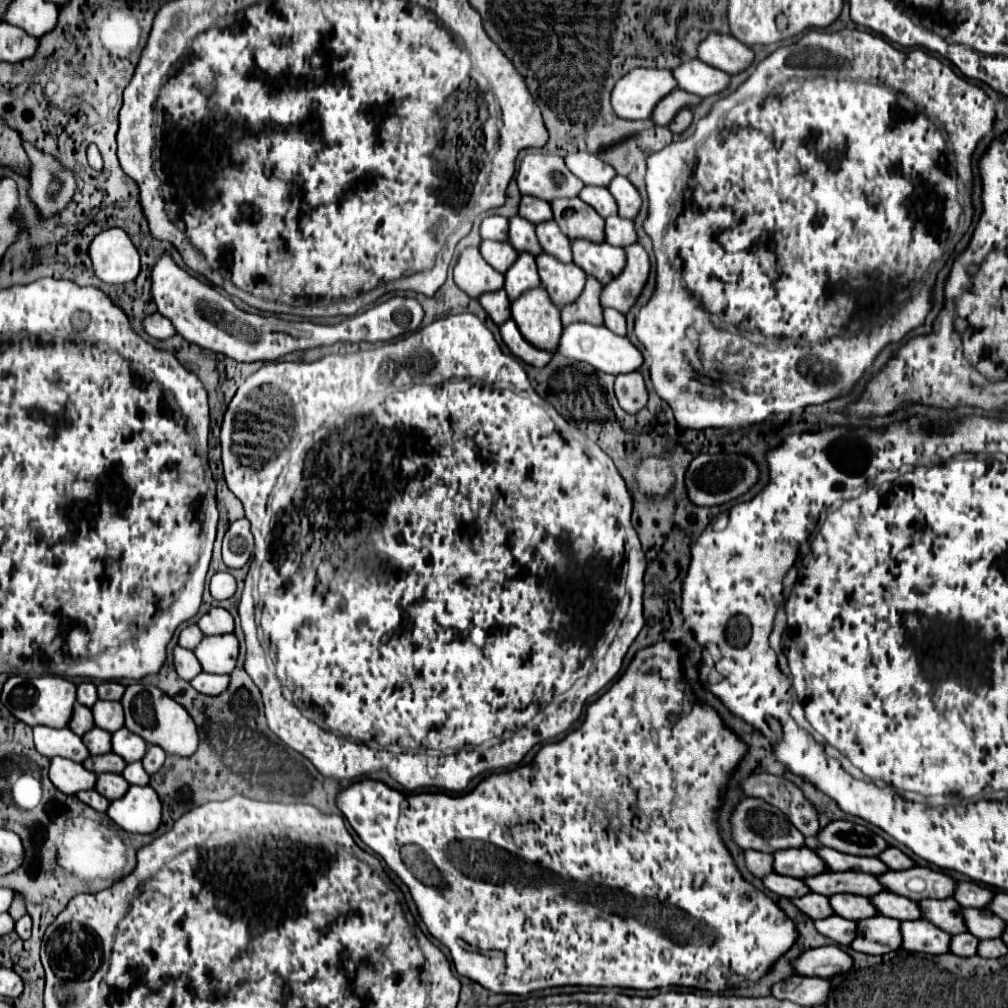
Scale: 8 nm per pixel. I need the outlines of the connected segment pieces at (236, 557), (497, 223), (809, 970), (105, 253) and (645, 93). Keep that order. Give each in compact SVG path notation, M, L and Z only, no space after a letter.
M247 518L235 520L223 538L223 562L227 568L243 568L253 554L253 534Z
M487 216L479 226L481 238L489 240L507 240L507 218L503 216Z
M839 946L811 948L789 962L799 976L831 978L851 968L851 958Z
M121 228L97 234L89 246L95 276L105 284L127 284L139 274L139 254Z
M633 68L617 80L611 92L611 106L625 120L649 118L655 102L675 88L677 82L667 68Z

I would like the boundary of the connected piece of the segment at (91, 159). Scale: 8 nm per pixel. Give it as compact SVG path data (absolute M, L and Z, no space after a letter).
M91 144L87 150L87 159L89 166L93 170L102 170L103 169L103 159L99 152L99 149L95 144Z

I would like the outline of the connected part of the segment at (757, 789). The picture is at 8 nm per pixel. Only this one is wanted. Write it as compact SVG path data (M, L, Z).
M751 774L743 778L739 786L747 796L763 798L771 806L779 808L803 836L815 836L819 832L815 808L793 782L771 774Z

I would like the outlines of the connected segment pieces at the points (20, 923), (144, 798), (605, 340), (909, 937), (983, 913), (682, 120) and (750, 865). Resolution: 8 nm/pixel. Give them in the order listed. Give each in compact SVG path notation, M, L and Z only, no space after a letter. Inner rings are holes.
M29 914L21 916L21 918L15 922L15 930L17 930L17 934L19 934L23 940L27 940L27 938L31 936L31 916L29 916Z
M129 786L125 796L109 804L107 816L125 832L149 834L161 824L161 802L151 786Z
M571 322L571 324L567 324L563 328L561 340L559 340L555 352L565 356L565 358L571 358L571 360L587 362L595 370L601 370L601 372L607 372L607 374L613 374L613 376L617 376L621 372L639 370L639 366L643 364L641 352L629 342L629 338L613 334L607 326L593 326L593 324L587 324L587 322Z
M905 920L901 922L901 948L909 952L925 952L925 954L945 954L949 952L949 934L931 926L925 920Z
M963 908L961 916L963 916L967 930L979 940L999 938L999 934L1003 932L1003 926L1005 926L1005 920L995 918L995 914L991 914L985 908Z
M685 106L685 108L681 108L681 110L675 114L675 118L671 120L669 128L671 128L671 132L683 132L683 130L691 124L691 120L693 120L693 116L691 116L691 108Z
M745 850L743 854L745 854L745 866L753 876L761 878L763 874L773 872L771 854L763 854L763 852L757 852L757 850Z

